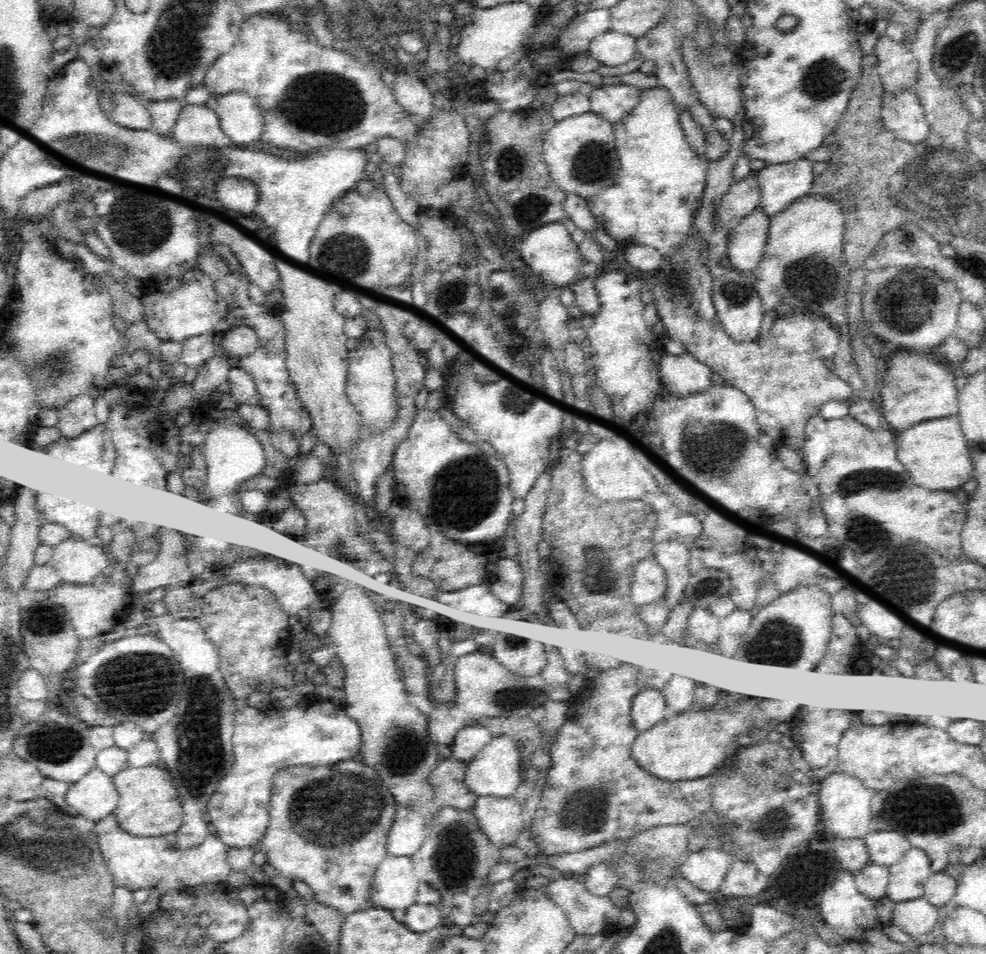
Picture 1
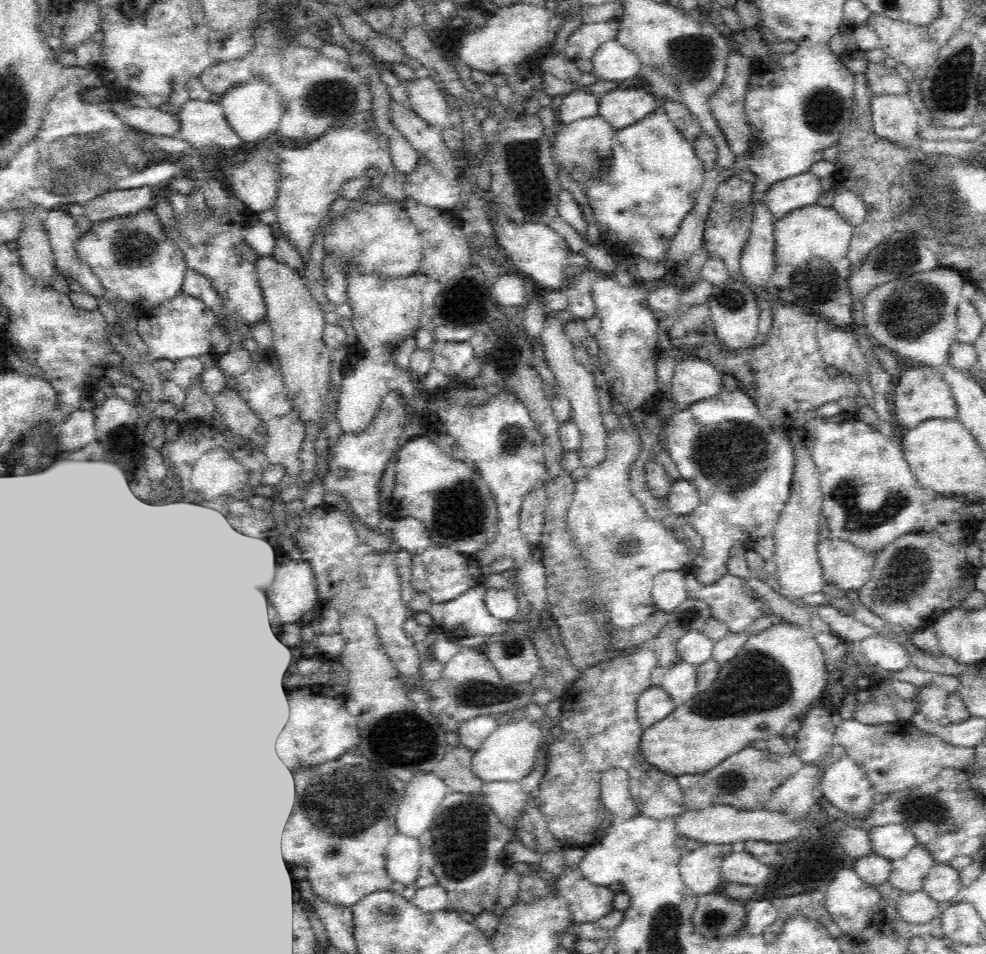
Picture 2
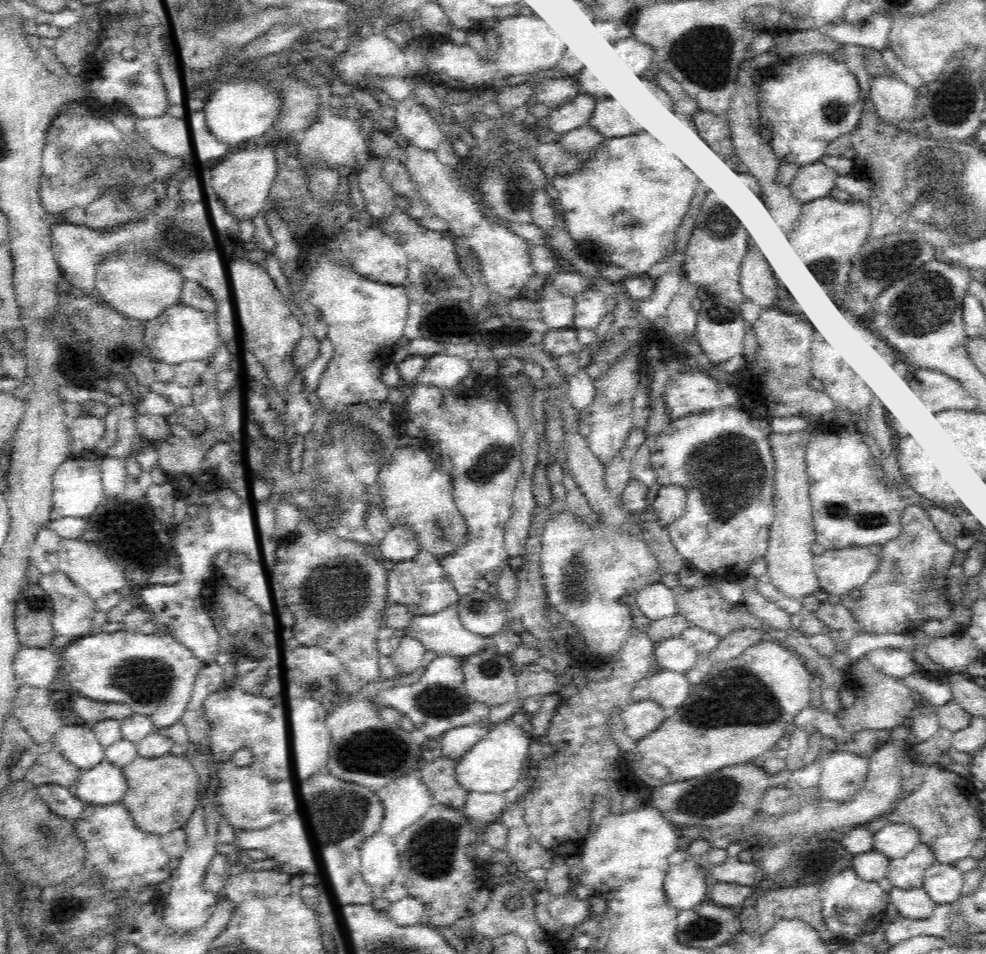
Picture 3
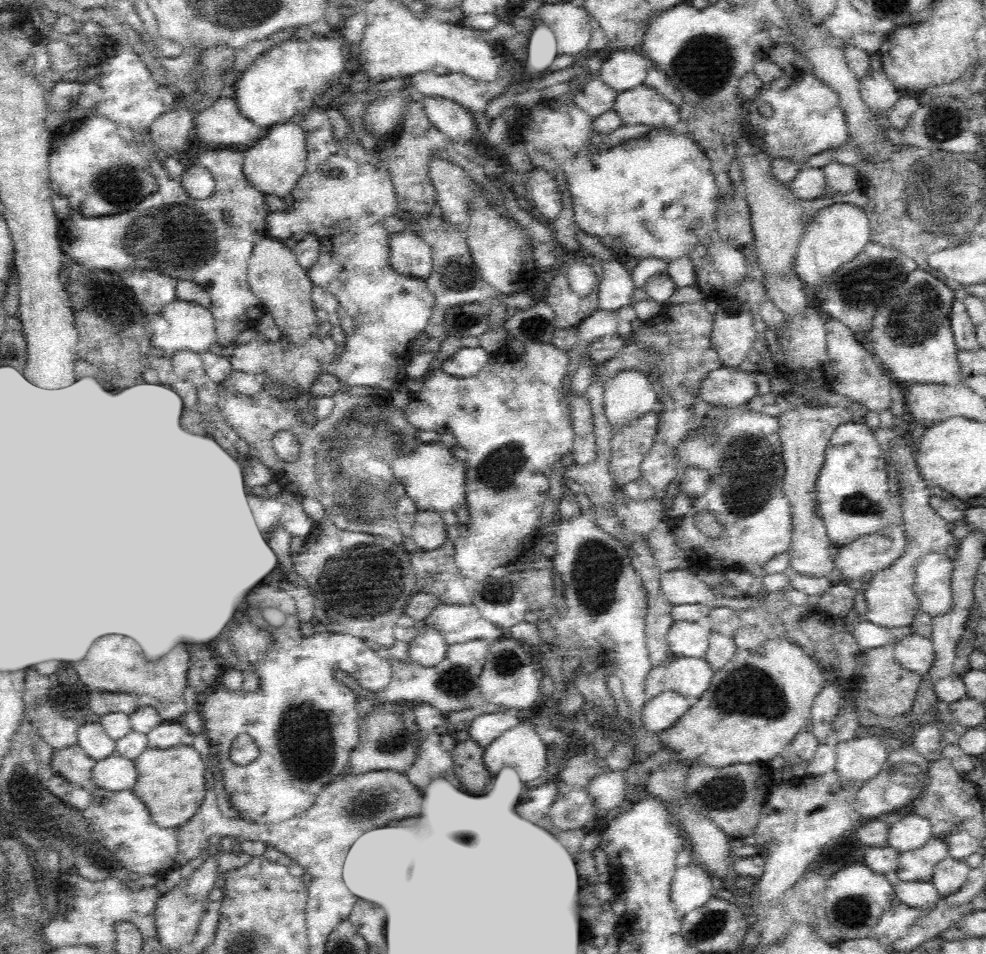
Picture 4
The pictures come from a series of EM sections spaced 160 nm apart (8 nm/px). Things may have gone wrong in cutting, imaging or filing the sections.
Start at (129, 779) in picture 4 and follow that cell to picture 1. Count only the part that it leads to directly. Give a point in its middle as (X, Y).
(95, 796)

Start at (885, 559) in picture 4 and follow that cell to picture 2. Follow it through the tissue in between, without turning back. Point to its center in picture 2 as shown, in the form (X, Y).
(848, 568)

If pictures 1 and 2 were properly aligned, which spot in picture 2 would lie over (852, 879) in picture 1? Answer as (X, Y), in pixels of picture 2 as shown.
(851, 875)

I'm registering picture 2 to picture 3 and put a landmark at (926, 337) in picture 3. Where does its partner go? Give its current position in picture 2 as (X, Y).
(917, 345)

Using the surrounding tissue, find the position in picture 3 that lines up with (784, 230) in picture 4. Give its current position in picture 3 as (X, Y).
(791, 222)

